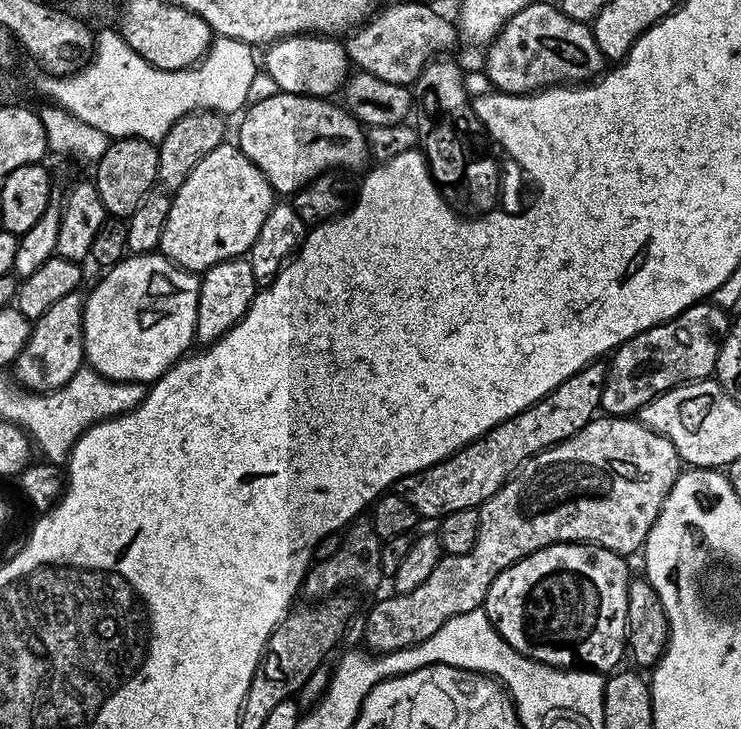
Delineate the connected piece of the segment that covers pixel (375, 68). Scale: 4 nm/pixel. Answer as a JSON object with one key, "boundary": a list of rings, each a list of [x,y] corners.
{"boundary":[[[392,4],[379,12],[380,9],[347,37],[346,51],[357,69],[391,84],[408,86],[416,82],[425,65],[437,54],[447,53],[447,48],[454,47],[456,36],[458,40],[453,21],[451,24],[443,20],[428,4]]]}

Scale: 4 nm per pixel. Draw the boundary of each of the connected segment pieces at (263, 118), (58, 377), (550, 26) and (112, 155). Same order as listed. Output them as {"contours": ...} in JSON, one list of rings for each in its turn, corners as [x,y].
{"contours":[[[[279,90],[273,91],[273,93],[273,96],[264,96],[261,100],[253,99],[243,109],[242,115],[239,117],[239,119],[241,118],[240,140],[238,139],[238,147],[246,154],[246,158],[250,158],[250,162],[254,162],[254,166],[258,166],[258,170],[262,170],[262,174],[270,182],[273,193],[288,192],[287,194],[295,194],[301,188],[305,188],[311,180],[317,180],[319,176],[331,173],[333,170],[344,170],[340,168],[360,168],[364,164],[364,159],[369,159],[369,144],[365,129],[362,127],[360,121],[348,111],[347,107],[341,106],[339,103],[337,103],[338,105],[331,104],[333,102],[331,99],[318,96],[303,96],[302,94]]],[[[79,291],[66,294],[46,310],[32,325],[26,346],[18,354],[14,371],[25,389],[33,392],[52,392],[74,378],[84,359],[84,301]]],[[[533,2],[504,23],[504,29],[487,45],[488,57],[482,63],[493,89],[512,96],[527,96],[541,88],[576,86],[599,77],[606,68],[591,27],[561,12],[555,3]]],[[[125,136],[111,141],[106,154],[94,164],[98,198],[102,198],[102,206],[109,217],[127,218],[138,210],[138,206],[142,206],[156,184],[158,156],[159,147],[153,141],[141,140],[139,136]]]]}

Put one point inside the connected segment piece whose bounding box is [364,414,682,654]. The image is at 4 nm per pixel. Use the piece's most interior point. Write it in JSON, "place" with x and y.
{"place":[606,485]}

